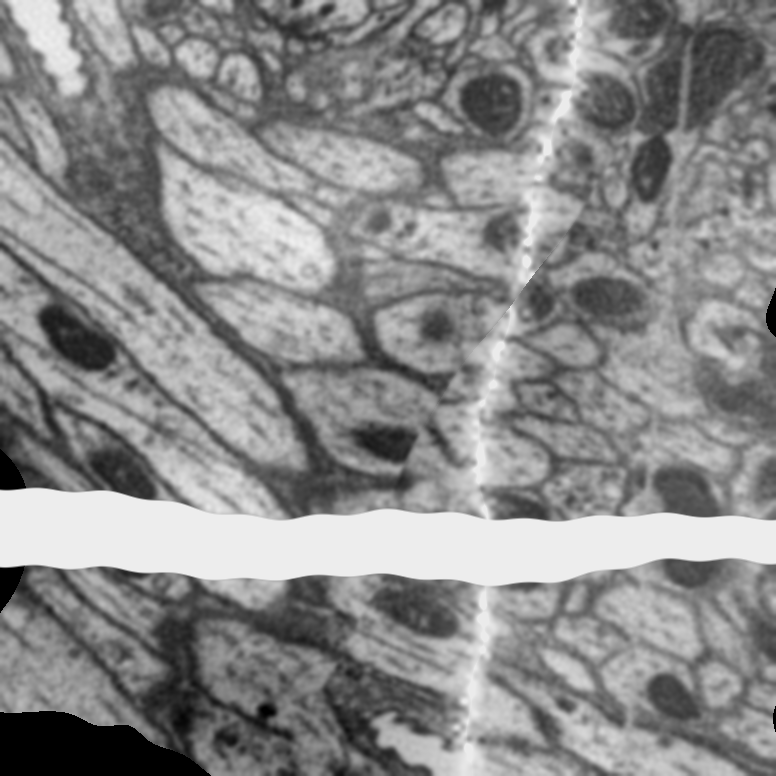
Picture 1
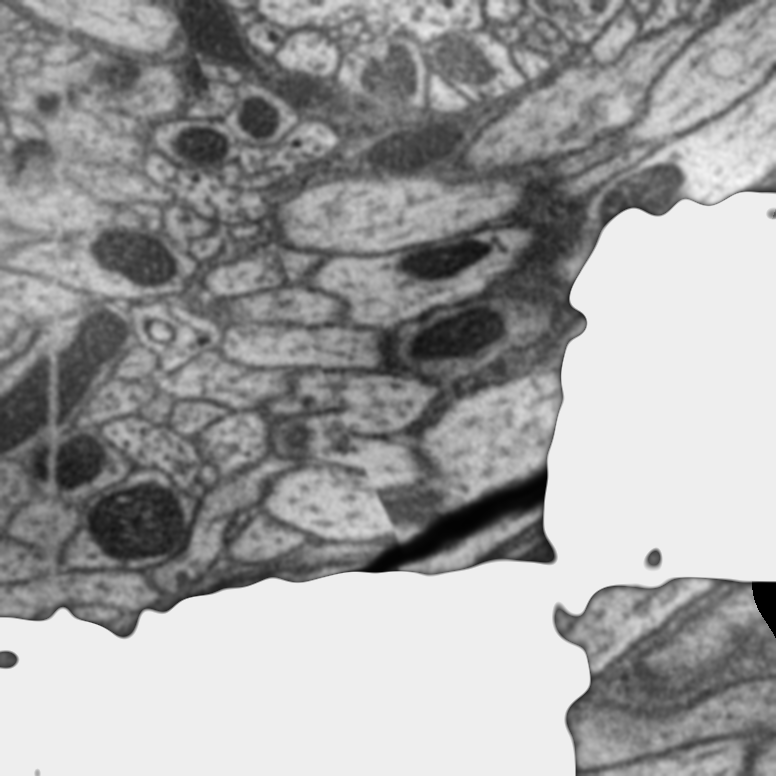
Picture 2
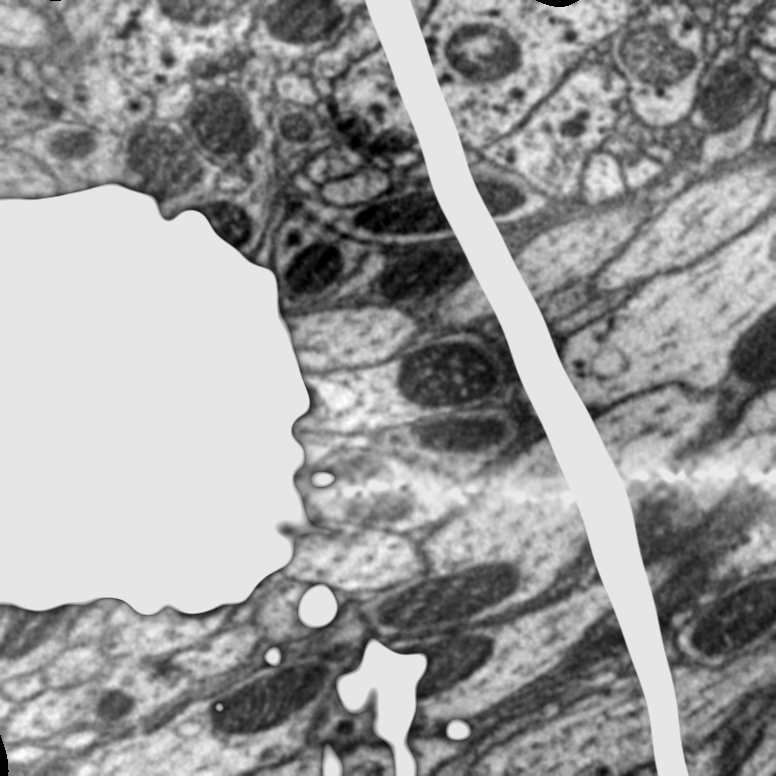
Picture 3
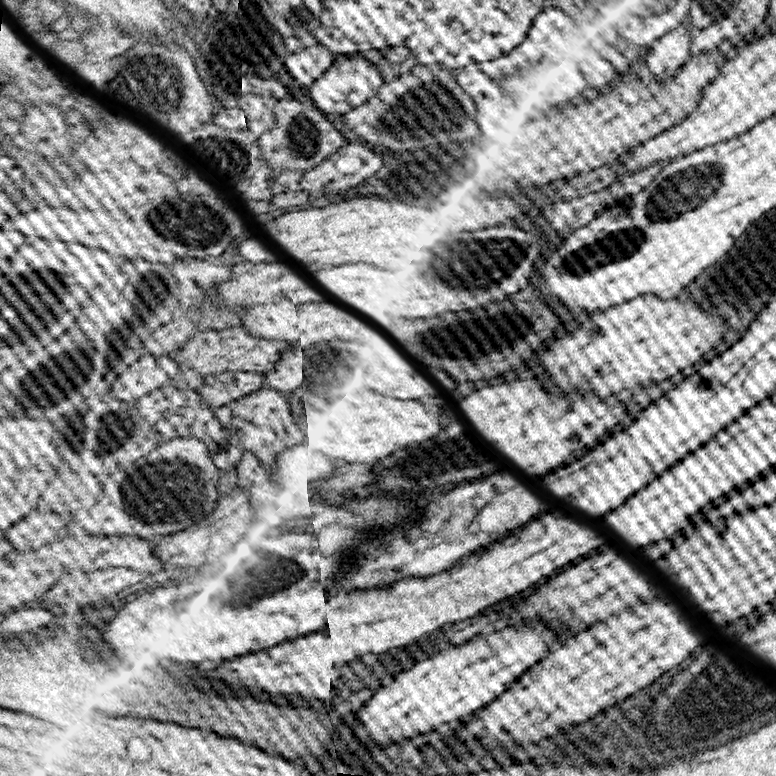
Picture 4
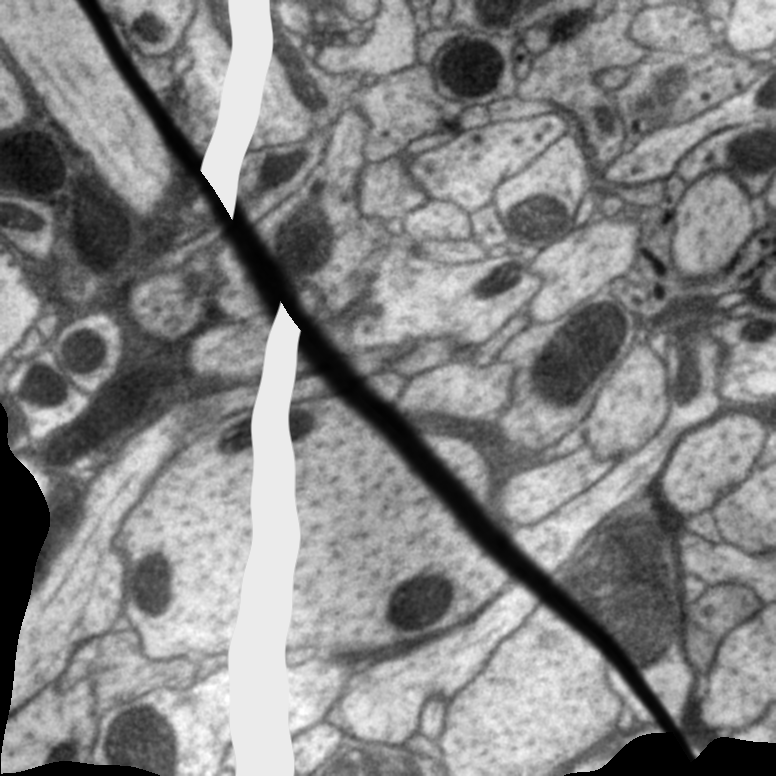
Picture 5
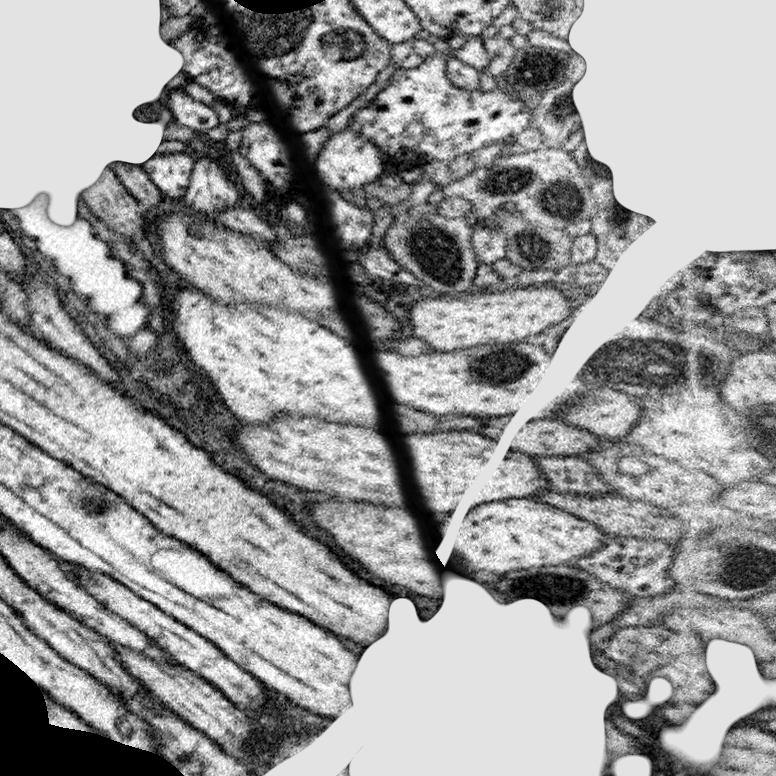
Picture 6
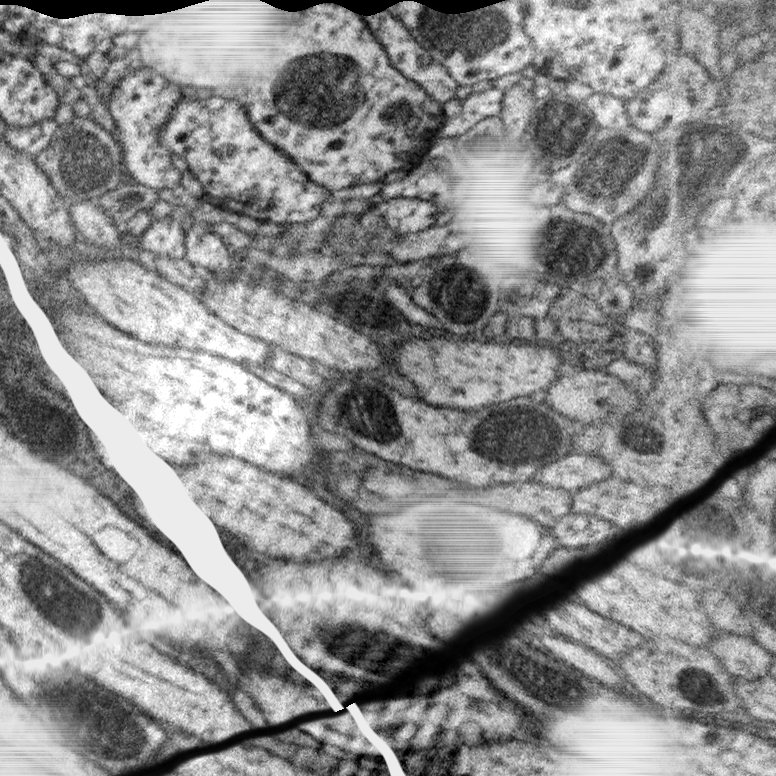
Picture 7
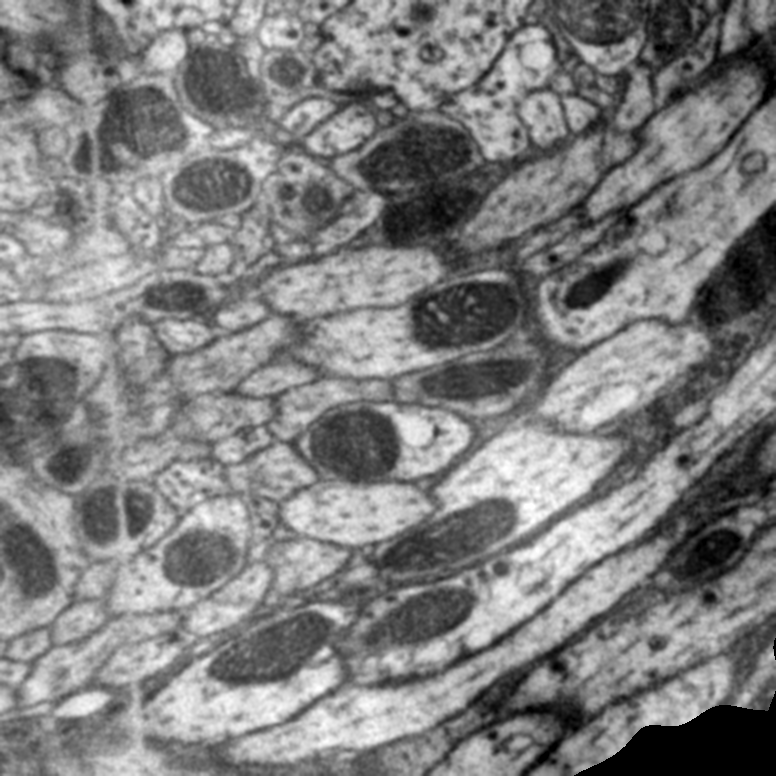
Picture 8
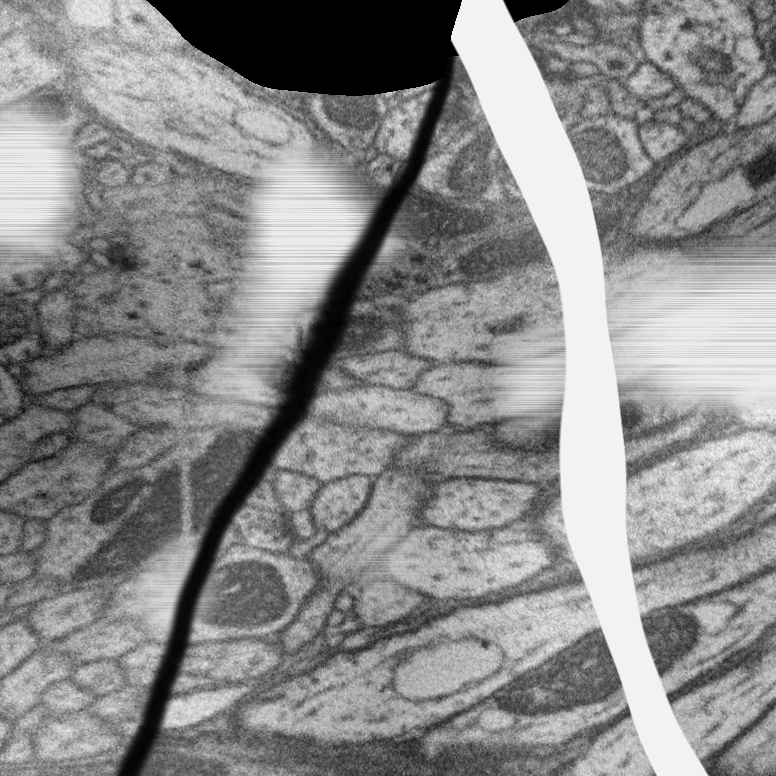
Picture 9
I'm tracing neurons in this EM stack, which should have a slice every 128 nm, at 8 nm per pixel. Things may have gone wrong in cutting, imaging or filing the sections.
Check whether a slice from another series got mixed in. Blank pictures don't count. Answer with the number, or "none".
5

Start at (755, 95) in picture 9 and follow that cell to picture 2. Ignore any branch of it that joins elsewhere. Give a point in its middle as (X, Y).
(627, 29)

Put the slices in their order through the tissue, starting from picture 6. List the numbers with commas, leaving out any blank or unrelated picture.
6, 1, 7, 3, 8, 4, 2, 9

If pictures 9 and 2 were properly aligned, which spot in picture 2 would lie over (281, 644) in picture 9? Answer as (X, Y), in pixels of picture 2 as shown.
(176, 570)

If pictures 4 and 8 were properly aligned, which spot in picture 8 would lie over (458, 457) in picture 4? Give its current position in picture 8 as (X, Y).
(483, 526)

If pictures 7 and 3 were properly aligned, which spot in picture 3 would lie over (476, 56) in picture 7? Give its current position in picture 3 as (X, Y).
(291, 47)

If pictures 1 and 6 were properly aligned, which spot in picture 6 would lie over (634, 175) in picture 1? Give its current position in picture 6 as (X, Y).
(602, 219)

